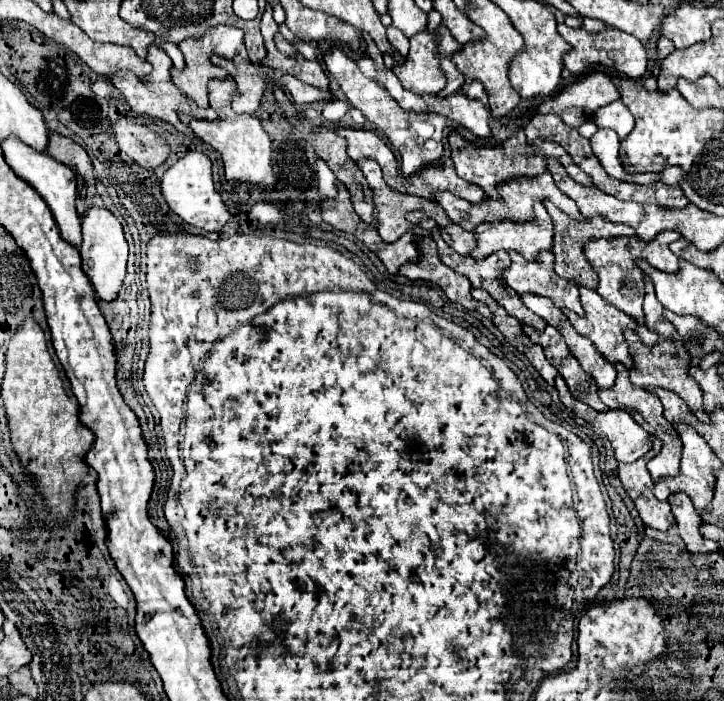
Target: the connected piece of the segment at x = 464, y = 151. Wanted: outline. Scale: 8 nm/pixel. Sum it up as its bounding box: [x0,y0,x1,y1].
[448,132,592,200]

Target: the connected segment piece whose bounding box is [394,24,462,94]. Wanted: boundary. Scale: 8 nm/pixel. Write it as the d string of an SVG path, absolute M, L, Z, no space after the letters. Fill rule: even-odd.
M440 24L440 28L436 28L436 32L432 32L432 34L428 30L418 32L418 36L410 38L410 52L406 56L406 62L402 66L396 64L394 72L406 90L416 92L416 94L438 94L446 86L446 76L440 68L440 62L444 58L450 58L460 48L462 48L462 44L458 44L458 40L454 40L450 36L450 30L446 30L444 24Z

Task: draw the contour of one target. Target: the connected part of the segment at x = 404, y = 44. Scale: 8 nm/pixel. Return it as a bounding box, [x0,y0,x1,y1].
[388,26,408,56]

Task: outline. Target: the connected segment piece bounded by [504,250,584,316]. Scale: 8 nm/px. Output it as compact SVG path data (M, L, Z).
M542 250L538 260L524 260L518 252L510 252L512 266L504 270L504 282L516 290L518 294L538 294L550 298L558 308L566 308L582 316L584 308L580 304L578 288L560 278L554 272L554 254L550 250Z

